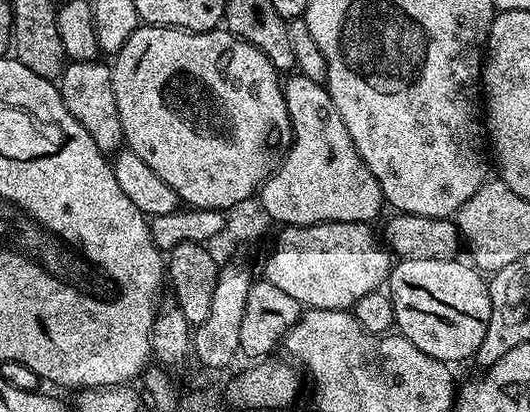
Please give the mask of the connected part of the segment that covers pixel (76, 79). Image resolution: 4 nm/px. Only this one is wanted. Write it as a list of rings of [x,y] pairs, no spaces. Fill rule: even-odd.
[[[100,59],[95,61],[69,60],[64,66],[64,72],[58,78],[58,88],[62,95],[62,103],[66,103],[66,111],[70,111],[70,115],[74,115],[74,119],[78,119],[78,123],[82,123],[82,127],[86,127],[90,139],[94,139],[94,143],[98,143],[98,147],[105,155],[112,155],[121,148],[124,132],[122,131],[122,119],[118,119],[118,103],[114,99],[112,71],[107,64],[103,65],[102,62],[103,60]]]

